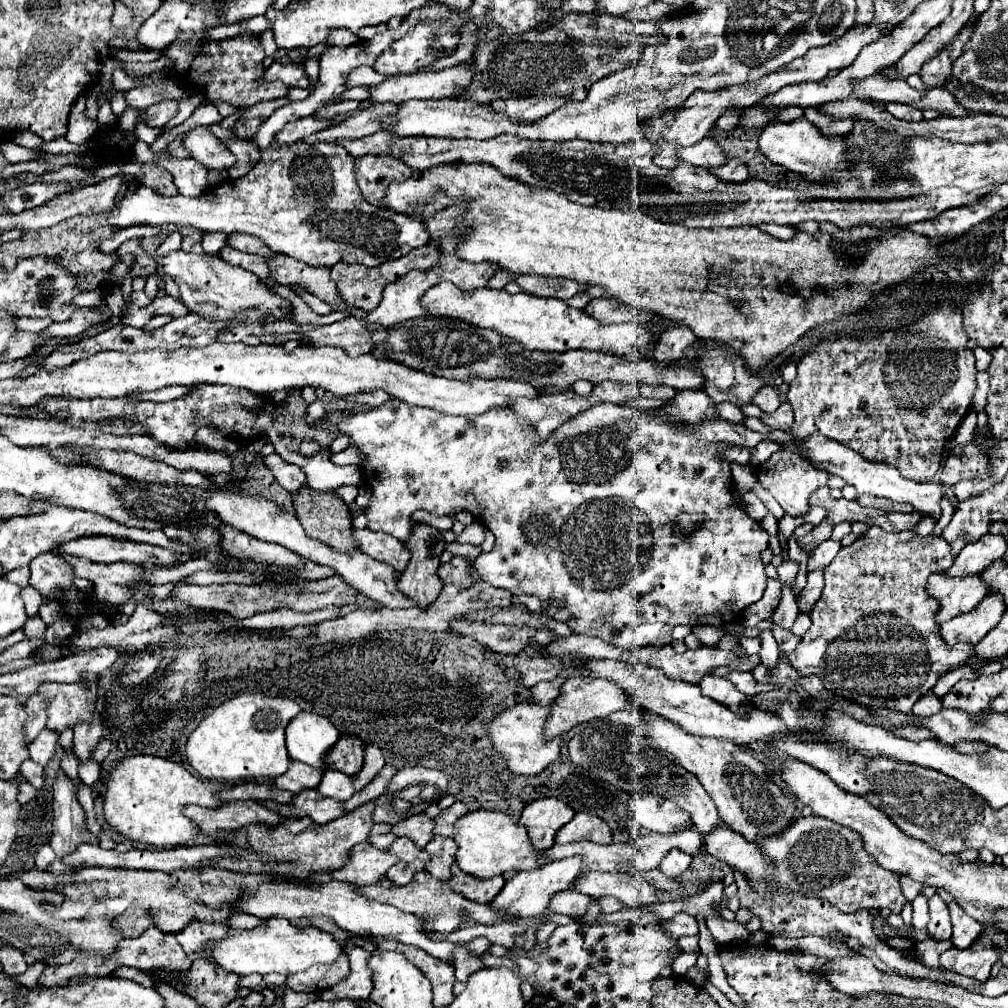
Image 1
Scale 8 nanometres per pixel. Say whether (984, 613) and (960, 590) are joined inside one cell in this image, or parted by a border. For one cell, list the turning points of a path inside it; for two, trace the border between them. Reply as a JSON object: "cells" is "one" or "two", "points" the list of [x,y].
{"cells":"two","points":[[940,625],[951,618],[956,618],[958,615],[968,614],[970,611],[973,611],[988,593]]}

